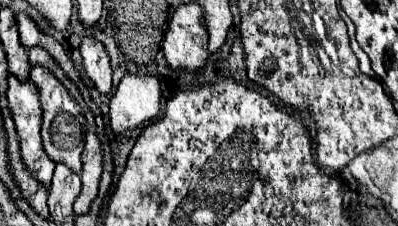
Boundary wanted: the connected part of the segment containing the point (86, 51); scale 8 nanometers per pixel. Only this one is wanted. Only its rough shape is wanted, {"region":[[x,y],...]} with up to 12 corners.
{"region":[[83,38],[85,72],[101,94],[111,90],[111,66],[103,44]]}

